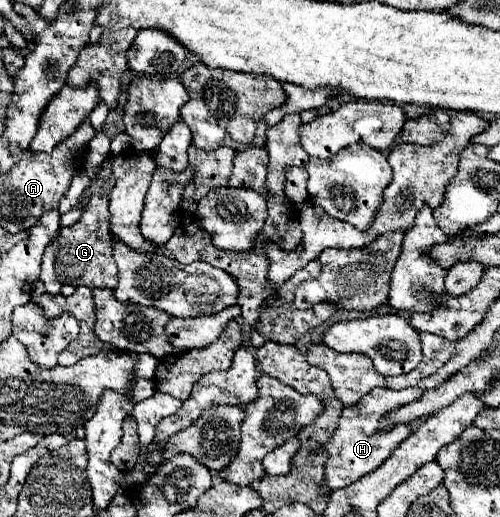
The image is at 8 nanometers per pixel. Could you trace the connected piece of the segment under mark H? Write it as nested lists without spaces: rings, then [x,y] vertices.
[[[375,388],[365,398],[361,398],[361,402],[349,406],[349,408],[343,408],[339,426],[337,426],[333,438],[325,444],[325,450],[329,454],[327,462],[325,462],[325,482],[323,482],[325,494],[329,494],[337,488],[345,488],[345,486],[353,484],[355,480],[359,480],[361,476],[375,472],[391,456],[391,452],[409,436],[411,426],[399,424],[387,432],[377,434],[379,422],[387,412],[391,412],[407,402],[417,400],[421,394],[423,394],[421,388],[405,388],[405,390]]]

